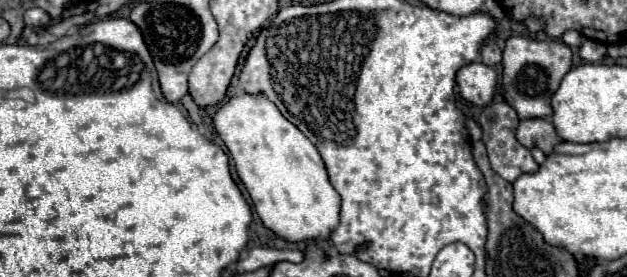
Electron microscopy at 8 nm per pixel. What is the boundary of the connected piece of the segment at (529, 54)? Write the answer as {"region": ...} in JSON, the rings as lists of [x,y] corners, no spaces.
{"region":[[[509,37],[503,49],[503,97],[517,111],[519,119],[551,117],[551,95],[563,75],[571,69],[571,49],[561,41],[537,41],[529,37]]]}

